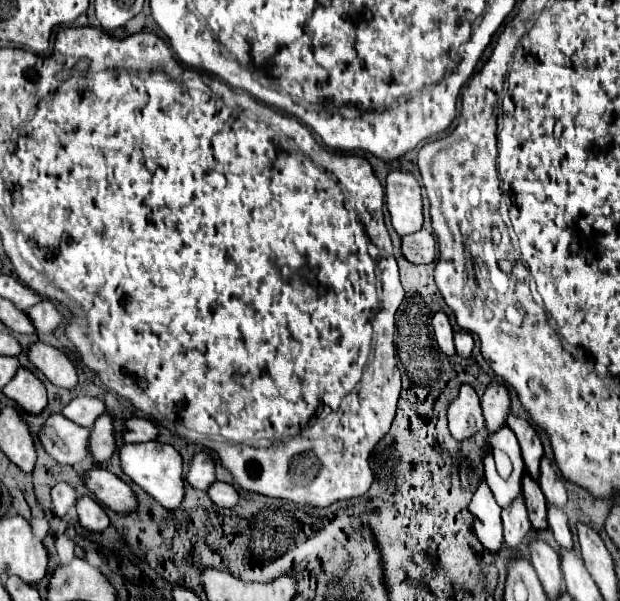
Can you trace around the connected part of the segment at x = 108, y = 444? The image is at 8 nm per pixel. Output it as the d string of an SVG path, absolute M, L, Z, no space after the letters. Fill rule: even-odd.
M107 412L101 414L97 422L93 424L93 434L89 438L89 450L97 462L109 460L115 452L115 426L113 426L113 418Z

